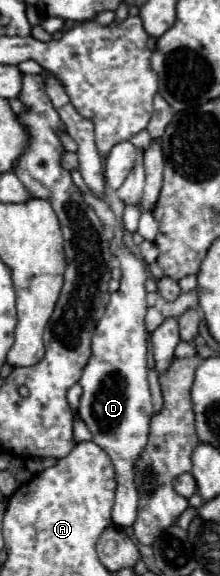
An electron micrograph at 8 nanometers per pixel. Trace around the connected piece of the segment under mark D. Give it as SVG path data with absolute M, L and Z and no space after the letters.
M128 248L116 252L122 266L120 290L110 296L102 320L96 324L92 338L92 354L82 370L80 386L84 394L80 398L80 418L92 432L92 442L98 444L112 460L116 472L116 502L112 520L116 526L132 526L138 512L138 490L134 484L136 462L148 442L148 426L154 414L148 388L148 330L144 326L146 316L146 264L136 258Z

